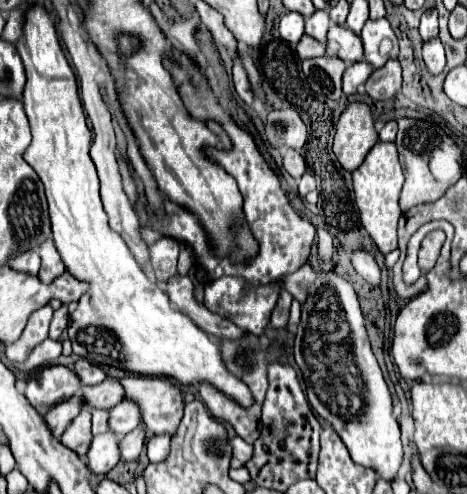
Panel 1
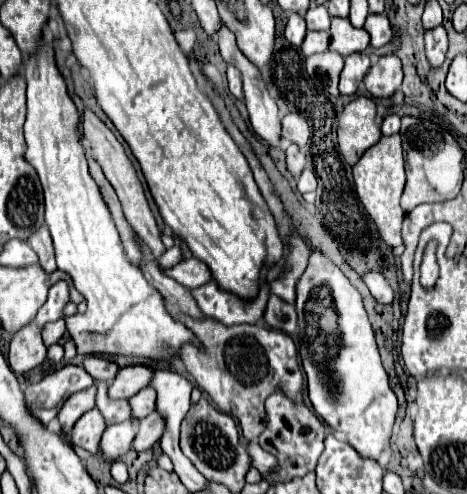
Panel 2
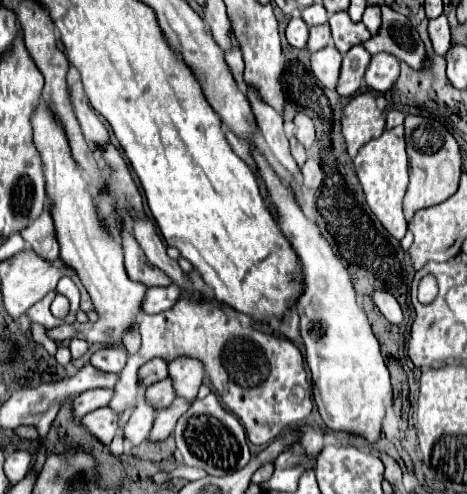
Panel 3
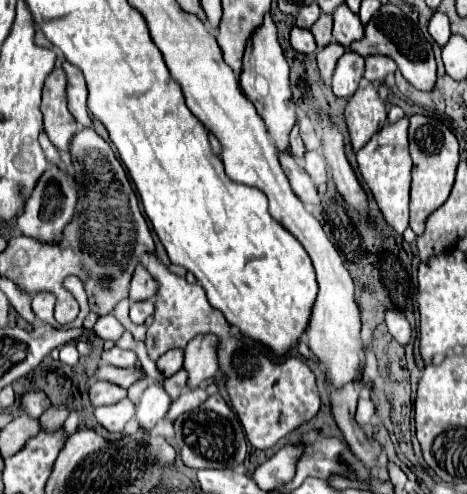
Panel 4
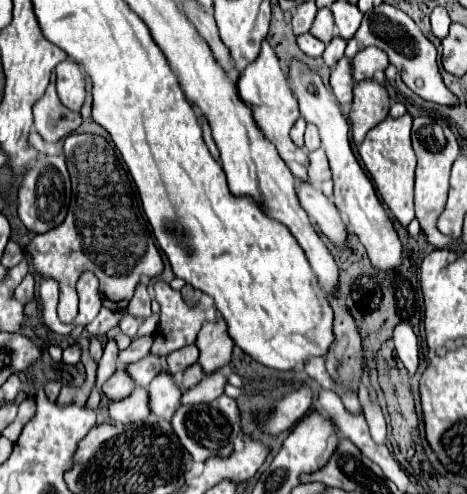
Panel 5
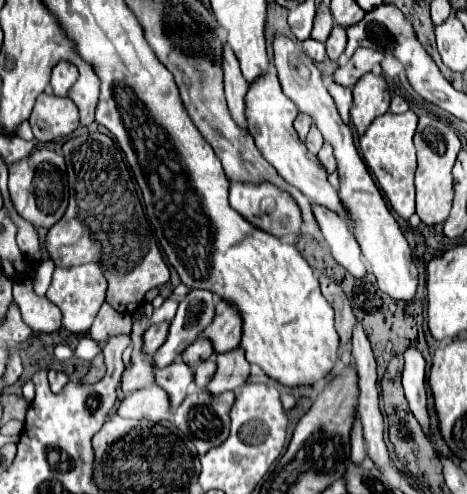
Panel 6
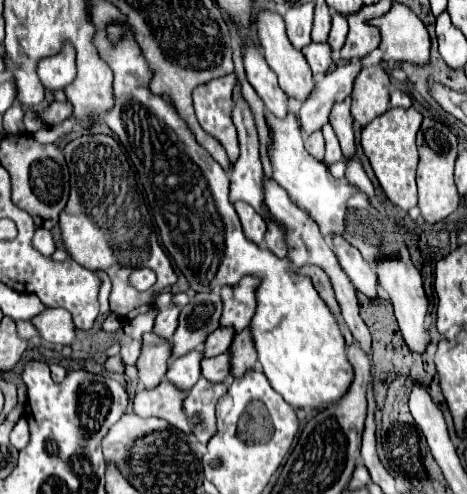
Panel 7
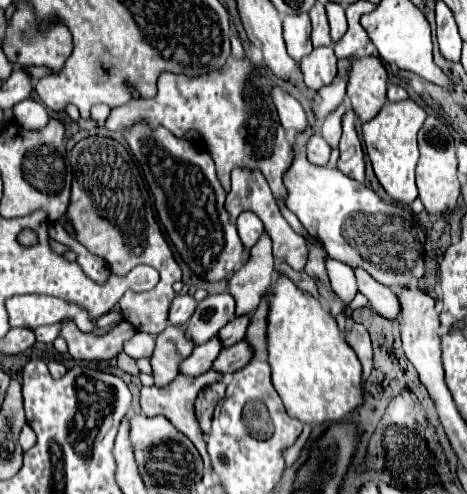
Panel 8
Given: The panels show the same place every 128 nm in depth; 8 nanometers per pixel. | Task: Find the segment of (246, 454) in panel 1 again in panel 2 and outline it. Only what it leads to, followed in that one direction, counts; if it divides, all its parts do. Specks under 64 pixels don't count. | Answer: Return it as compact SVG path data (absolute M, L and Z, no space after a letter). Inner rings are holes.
M258 442L248 444L248 454L252 456L252 466L258 468L262 472L262 476L268 476L268 474L276 472L276 468L278 468L276 458L270 452L264 452Z

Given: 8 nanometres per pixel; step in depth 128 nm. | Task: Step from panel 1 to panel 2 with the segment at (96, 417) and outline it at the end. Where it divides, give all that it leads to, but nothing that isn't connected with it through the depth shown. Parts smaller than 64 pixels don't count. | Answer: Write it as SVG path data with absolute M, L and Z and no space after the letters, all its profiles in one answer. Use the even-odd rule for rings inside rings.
M96 384L98 386L98 398L96 398L96 408L102 412L106 424L116 424L116 422L124 422L130 418L128 412L128 400L112 400L108 396L108 384Z

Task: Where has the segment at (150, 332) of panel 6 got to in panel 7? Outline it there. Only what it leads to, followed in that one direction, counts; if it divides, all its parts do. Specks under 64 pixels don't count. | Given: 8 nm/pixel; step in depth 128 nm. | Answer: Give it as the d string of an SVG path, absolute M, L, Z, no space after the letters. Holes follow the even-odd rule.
M170 304L168 308L160 310L158 316L156 316L156 322L154 322L154 332L160 338L170 340L172 332L176 332L176 320L178 320L178 316L180 316L180 308L176 304Z

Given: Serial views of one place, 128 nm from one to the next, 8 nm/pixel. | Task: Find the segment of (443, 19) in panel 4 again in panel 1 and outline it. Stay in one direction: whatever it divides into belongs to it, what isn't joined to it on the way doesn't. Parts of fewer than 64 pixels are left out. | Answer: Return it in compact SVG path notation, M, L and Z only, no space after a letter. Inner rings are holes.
M432 38L424 42L424 62L432 74L440 74L446 66L446 56L444 56L444 46L440 38Z

